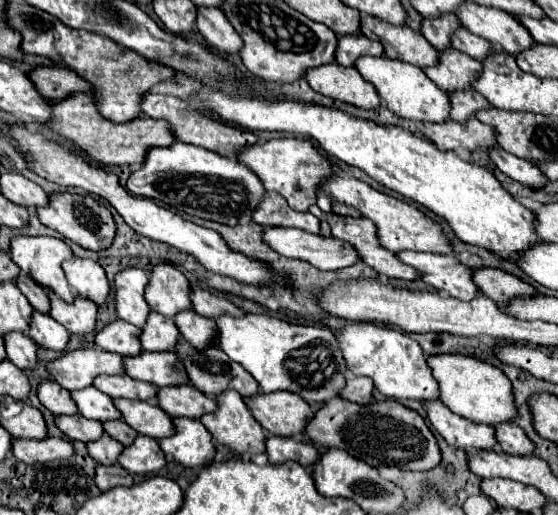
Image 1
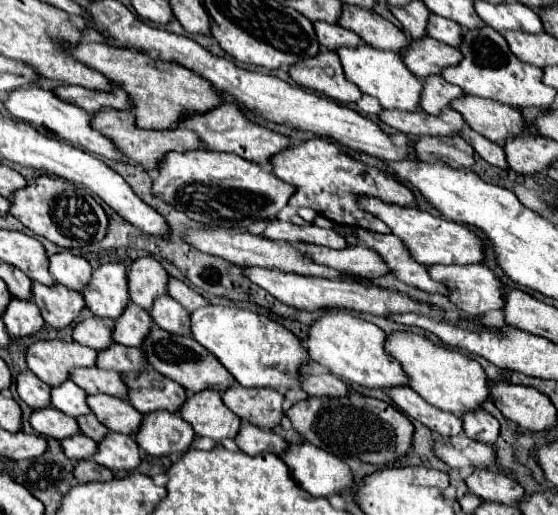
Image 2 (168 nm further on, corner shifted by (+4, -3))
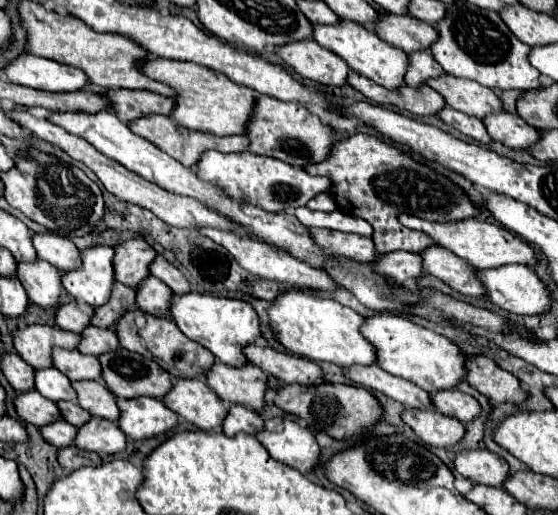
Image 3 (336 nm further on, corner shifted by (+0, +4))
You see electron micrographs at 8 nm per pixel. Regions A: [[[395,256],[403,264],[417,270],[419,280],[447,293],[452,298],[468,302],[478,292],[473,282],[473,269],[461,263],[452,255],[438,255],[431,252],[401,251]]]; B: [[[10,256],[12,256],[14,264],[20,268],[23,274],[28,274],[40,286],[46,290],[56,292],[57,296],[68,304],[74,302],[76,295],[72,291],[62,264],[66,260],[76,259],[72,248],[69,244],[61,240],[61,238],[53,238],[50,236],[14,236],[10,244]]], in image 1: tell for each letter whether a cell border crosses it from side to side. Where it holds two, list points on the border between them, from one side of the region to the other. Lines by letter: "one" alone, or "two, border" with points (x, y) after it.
A: one
B: one

